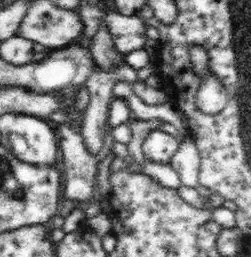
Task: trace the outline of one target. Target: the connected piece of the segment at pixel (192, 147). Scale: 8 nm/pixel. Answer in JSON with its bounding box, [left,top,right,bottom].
[168,134,201,188]

